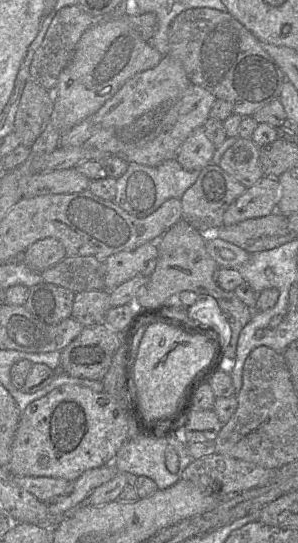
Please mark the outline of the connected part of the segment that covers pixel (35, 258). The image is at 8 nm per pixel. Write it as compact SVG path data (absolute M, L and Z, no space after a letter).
M48 237L33 243L16 259L21 259L31 270L41 273L66 257L63 244L56 238Z

